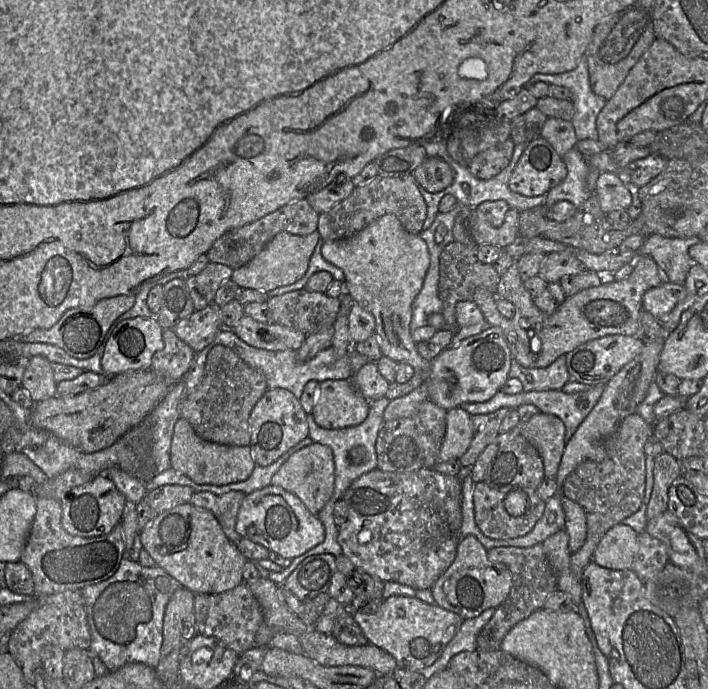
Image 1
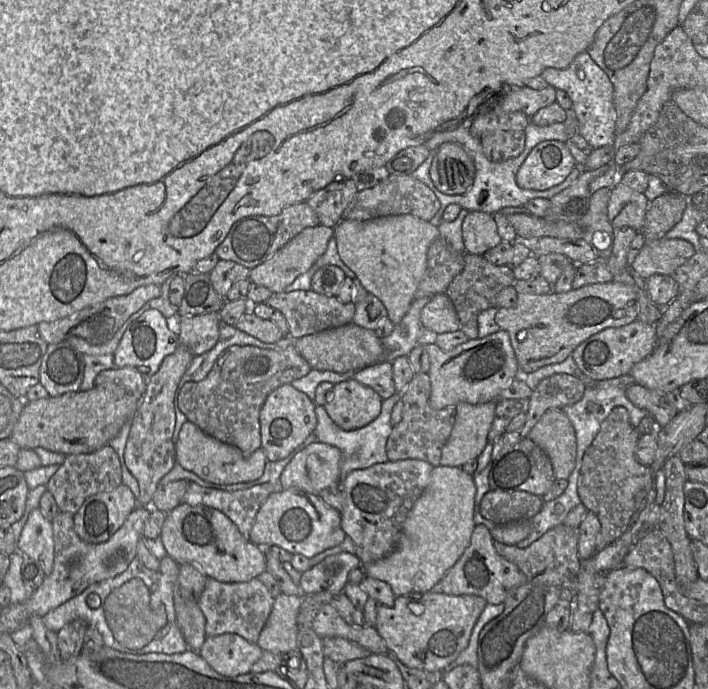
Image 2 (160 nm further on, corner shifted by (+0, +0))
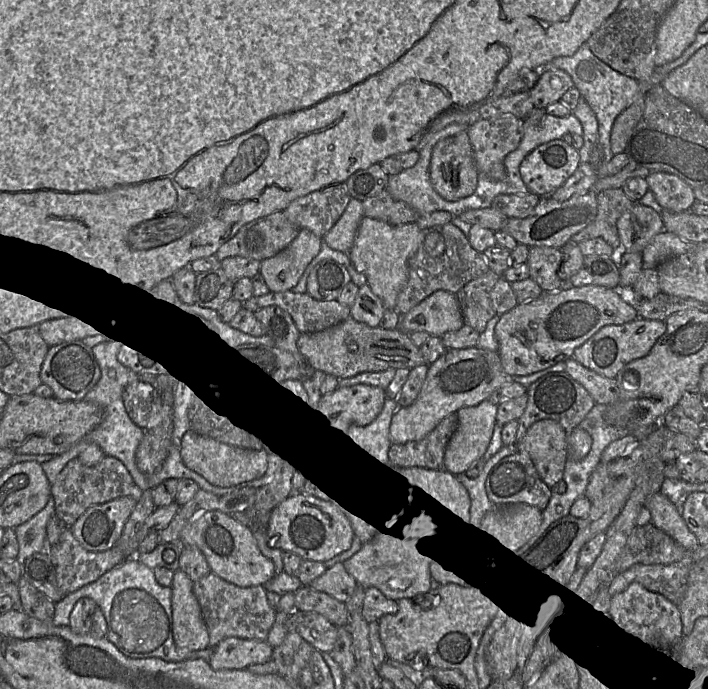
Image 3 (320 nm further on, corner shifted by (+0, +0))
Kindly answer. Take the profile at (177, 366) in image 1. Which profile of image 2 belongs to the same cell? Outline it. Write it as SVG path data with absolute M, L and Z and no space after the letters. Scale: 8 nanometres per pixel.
M184 344L166 356L158 371L147 379L146 391L131 419L131 429L125 446L124 462L137 479L137 507L149 507L160 480L176 463L173 433L176 425L175 392L194 355Z

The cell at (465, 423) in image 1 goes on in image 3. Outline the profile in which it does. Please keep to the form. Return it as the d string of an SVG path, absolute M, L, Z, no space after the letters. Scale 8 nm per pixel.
M489 399L456 411L458 426L444 453L444 469L453 475L465 473L485 454L496 425L497 405Z

